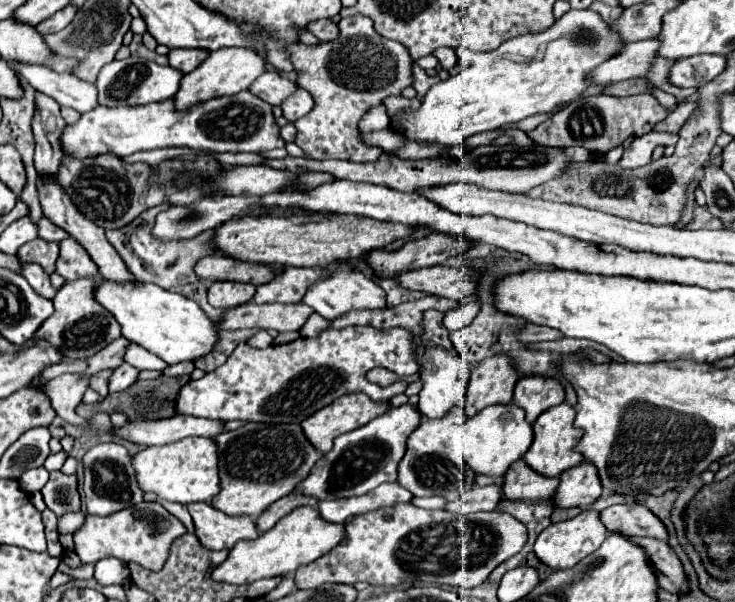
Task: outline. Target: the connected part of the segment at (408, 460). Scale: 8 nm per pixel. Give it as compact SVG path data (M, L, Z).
M454 406L454 410L440 420L422 420L422 424L410 434L406 456L402 458L398 468L400 486L410 490L414 496L442 496L448 502L456 500L462 492L470 490L474 486L476 474L472 474L472 470L468 470L466 464L452 462L448 452L450 448L446 446L452 428L462 426L464 422L466 422L466 414L458 406Z

